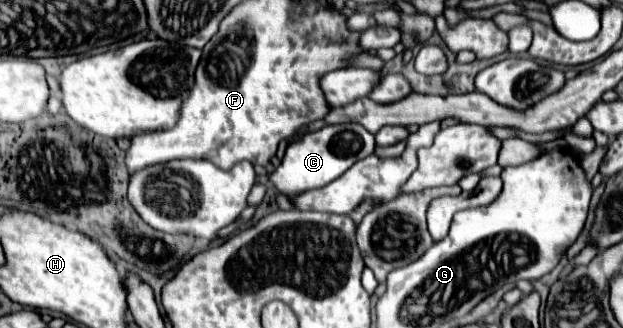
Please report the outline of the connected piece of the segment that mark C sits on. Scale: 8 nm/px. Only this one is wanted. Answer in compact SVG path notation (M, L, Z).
M356 123L326 125L326 127L322 127L314 133L308 133L304 137L300 137L298 141L290 143L282 163L270 175L270 181L282 195L286 195L288 199L294 199L300 193L324 187L330 181L338 179L356 161L374 153L374 147L376 147L374 145L374 135L370 135L362 125L356 125Z

